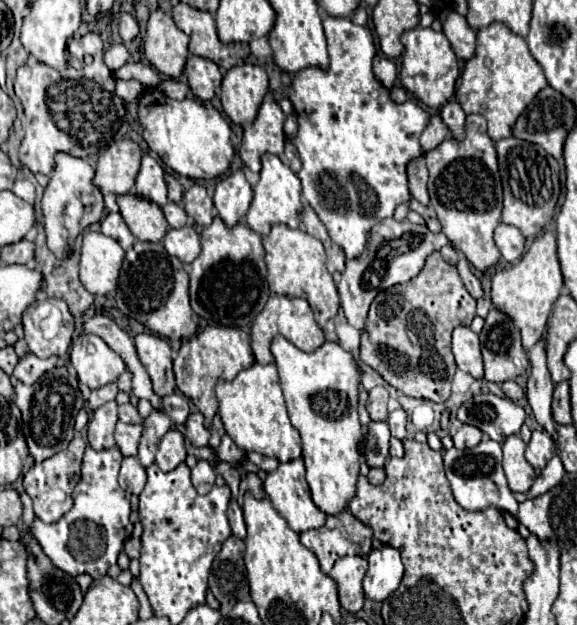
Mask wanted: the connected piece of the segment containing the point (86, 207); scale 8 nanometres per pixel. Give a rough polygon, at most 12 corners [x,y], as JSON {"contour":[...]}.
{"contour":[[58,152],[42,196],[48,248],[66,258],[102,218],[94,168]]}

